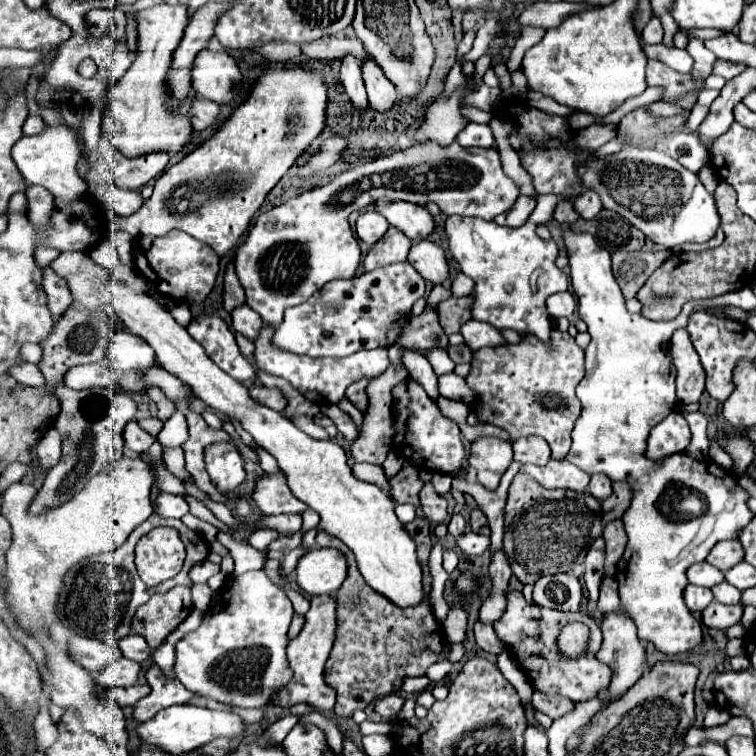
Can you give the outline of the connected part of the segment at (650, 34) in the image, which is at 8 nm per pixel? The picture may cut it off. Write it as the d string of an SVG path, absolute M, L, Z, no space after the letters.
M652 14L650 22L646 24L644 32L642 32L642 38L646 44L658 44L658 42L652 42L652 40L660 40L660 34L662 34L662 24L660 24L660 18L656 14Z

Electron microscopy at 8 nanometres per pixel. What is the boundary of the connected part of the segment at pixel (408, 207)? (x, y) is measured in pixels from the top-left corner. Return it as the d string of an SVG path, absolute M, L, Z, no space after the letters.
M380 198L376 200L374 210L380 212L390 226L398 228L412 240L426 240L434 230L434 218L430 216L430 212L412 202L390 202Z

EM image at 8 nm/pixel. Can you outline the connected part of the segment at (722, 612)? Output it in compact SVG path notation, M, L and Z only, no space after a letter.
M712 600L712 604L702 612L702 622L708 628L718 628L718 630L726 630L734 624L738 624L742 618L742 606L724 606L716 600Z

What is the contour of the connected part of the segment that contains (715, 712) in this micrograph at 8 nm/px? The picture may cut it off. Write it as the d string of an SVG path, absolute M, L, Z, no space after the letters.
M712 706L712 708L708 710L708 714L706 714L704 724L706 724L706 726L722 726L722 724L726 724L728 720L730 720L730 714L728 714L726 710Z

